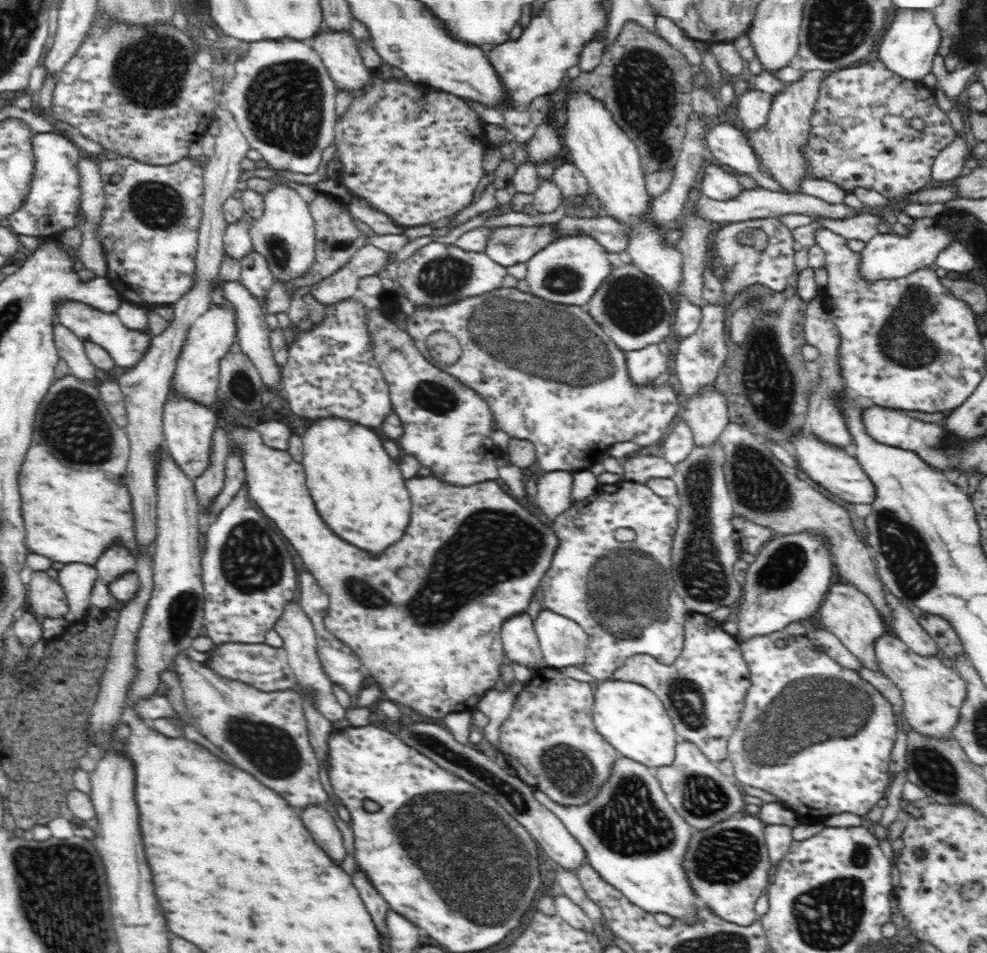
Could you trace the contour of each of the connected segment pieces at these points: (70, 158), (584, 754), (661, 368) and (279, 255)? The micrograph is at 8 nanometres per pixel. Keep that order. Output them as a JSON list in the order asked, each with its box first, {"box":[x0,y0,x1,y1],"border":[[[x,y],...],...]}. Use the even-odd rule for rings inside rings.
[{"box":[6,130,81,237],"border":[[[56,130],[34,134],[32,145],[36,157],[36,170],[30,184],[28,200],[22,204],[22,210],[6,219],[10,228],[18,235],[59,237],[66,228],[81,223],[81,184],[77,169],[81,145],[77,141],[73,142],[66,133]]]},{"box":[500,667,620,807],"border":[[[554,667],[540,668],[536,674],[533,674],[531,680],[525,684],[522,692],[517,696],[516,702],[514,702],[514,708],[512,708],[510,716],[508,716],[506,722],[502,722],[500,726],[501,751],[508,765],[517,772],[517,777],[527,786],[532,787],[534,790],[544,792],[547,796],[550,796],[550,799],[554,802],[566,805],[567,807],[570,805],[579,805],[593,799],[606,780],[610,778],[614,768],[614,760],[618,760],[618,756],[620,755],[611,747],[610,743],[606,742],[606,739],[599,734],[598,729],[594,726],[594,717],[591,715],[593,706],[594,690],[588,682],[568,678],[566,675],[562,674],[559,669],[555,669]]]},{"box":[625,346,668,388],"border":[[[658,346],[626,352],[625,365],[629,379],[642,388],[642,384],[650,384],[654,378],[666,373],[668,358]]]},{"box":[249,183,315,284],"border":[[[272,183],[264,193],[264,214],[258,219],[250,220],[249,233],[253,242],[253,252],[257,252],[269,264],[270,271],[276,281],[290,284],[294,279],[300,279],[303,274],[310,270],[310,265],[315,257],[315,222],[309,205],[303,201],[300,194],[286,184]]]}]

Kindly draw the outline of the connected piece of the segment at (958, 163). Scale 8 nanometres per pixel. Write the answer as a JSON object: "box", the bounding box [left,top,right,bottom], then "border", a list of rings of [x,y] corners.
{"box":[931,138,967,182],"border":[[[954,138],[954,142],[936,156],[931,166],[932,180],[946,182],[959,177],[967,157],[964,141],[957,141]]]}

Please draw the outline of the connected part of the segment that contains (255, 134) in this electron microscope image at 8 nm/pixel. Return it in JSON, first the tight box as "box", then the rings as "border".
{"box":[219,38,338,174],"border":[[[282,38],[250,43],[248,54],[236,64],[236,78],[224,82],[219,100],[224,108],[234,113],[249,148],[255,150],[266,164],[274,164],[266,169],[266,174],[314,174],[322,164],[322,152],[334,142],[337,91],[338,86],[308,40]]]}

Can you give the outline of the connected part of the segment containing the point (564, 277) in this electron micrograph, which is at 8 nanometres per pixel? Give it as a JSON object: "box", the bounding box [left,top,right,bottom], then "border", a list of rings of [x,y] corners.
{"box":[525,233,612,306],"border":[[[585,233],[559,237],[527,261],[525,280],[530,285],[530,293],[559,306],[586,306],[610,276],[612,268],[606,256],[605,249],[593,237],[585,236]]]}

